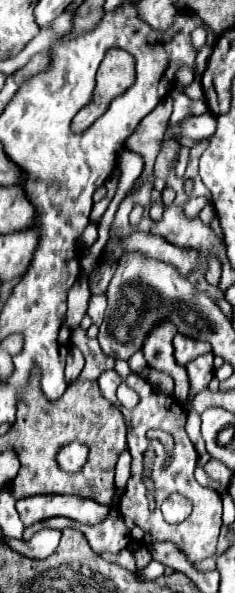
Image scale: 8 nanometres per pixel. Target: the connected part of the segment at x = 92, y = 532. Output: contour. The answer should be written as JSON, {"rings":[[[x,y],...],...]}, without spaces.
{"rings":[[[113,508],[107,514],[107,518],[103,522],[95,524],[95,526],[85,526],[85,524],[75,522],[75,520],[67,520],[67,518],[59,518],[59,516],[55,516],[51,520],[41,520],[39,524],[31,524],[31,526],[25,528],[23,540],[29,540],[41,528],[57,528],[57,530],[75,528],[75,530],[81,530],[85,534],[89,546],[97,554],[103,554],[103,552],[119,552],[119,550],[127,548],[127,544],[131,542],[131,536],[127,532],[127,526],[123,524],[123,518]]]}

